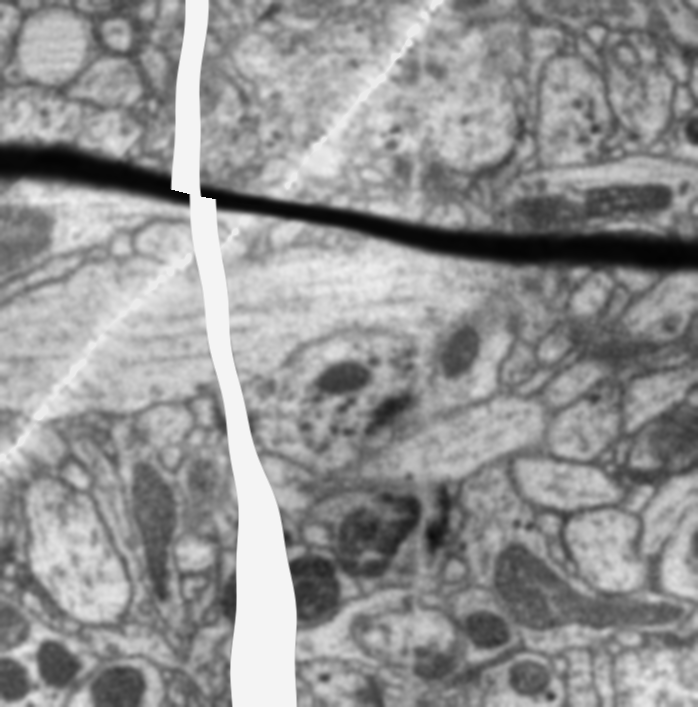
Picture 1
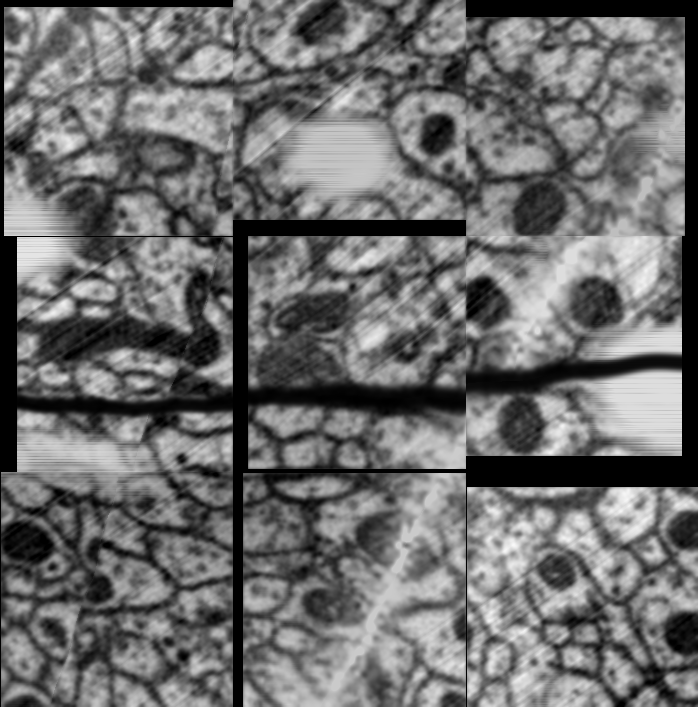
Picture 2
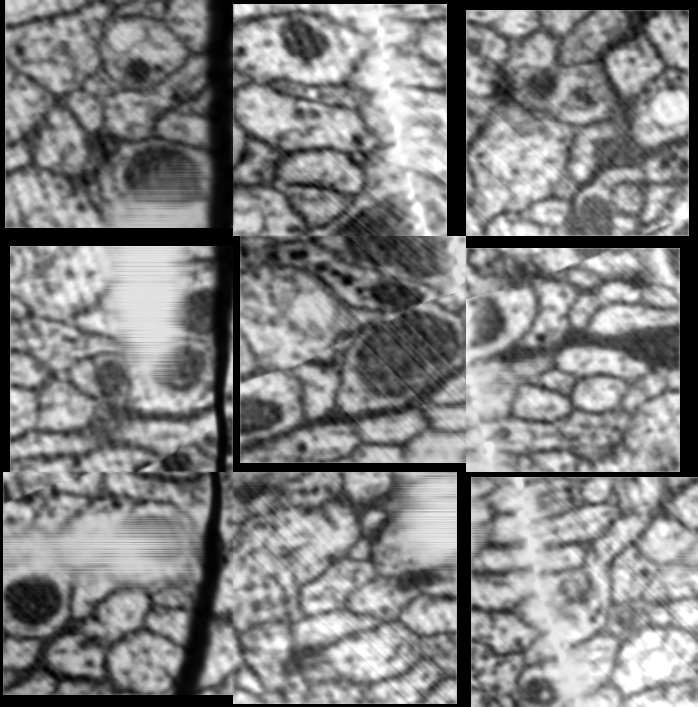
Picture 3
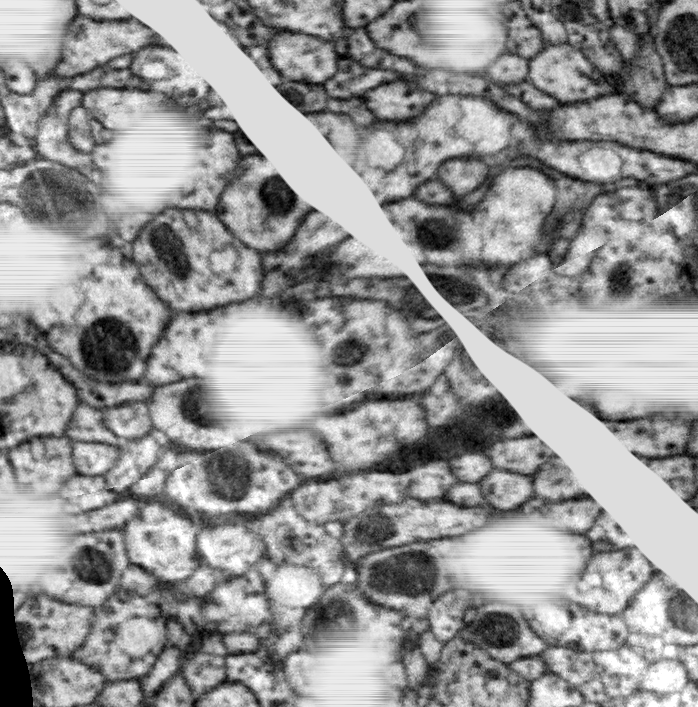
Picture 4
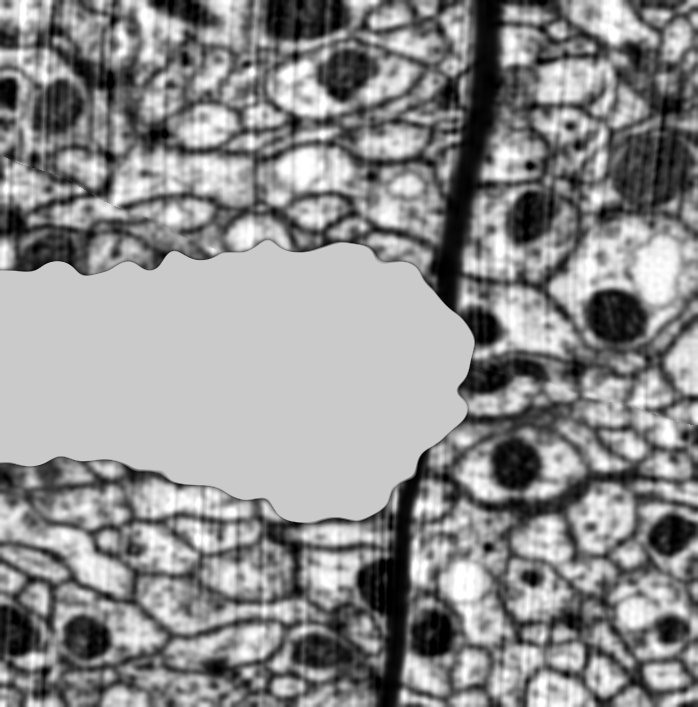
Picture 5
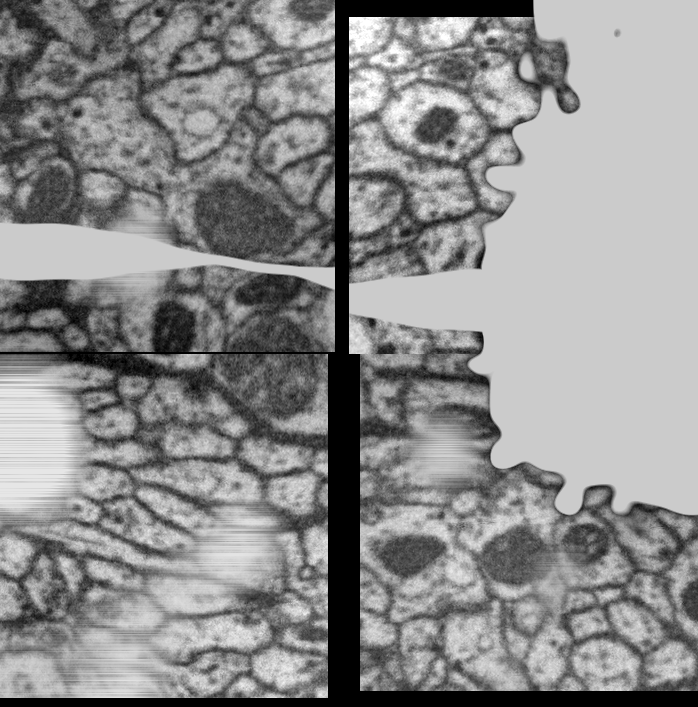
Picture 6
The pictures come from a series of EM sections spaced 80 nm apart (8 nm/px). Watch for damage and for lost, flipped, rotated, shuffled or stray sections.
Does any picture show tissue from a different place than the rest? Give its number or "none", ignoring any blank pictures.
1

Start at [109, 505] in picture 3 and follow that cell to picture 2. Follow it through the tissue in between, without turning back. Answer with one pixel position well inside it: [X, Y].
[615, 572]

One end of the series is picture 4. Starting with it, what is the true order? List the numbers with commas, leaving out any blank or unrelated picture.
4, 5, 2, 6, 3

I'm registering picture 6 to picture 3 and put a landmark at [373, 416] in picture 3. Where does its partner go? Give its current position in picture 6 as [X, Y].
[307, 443]

